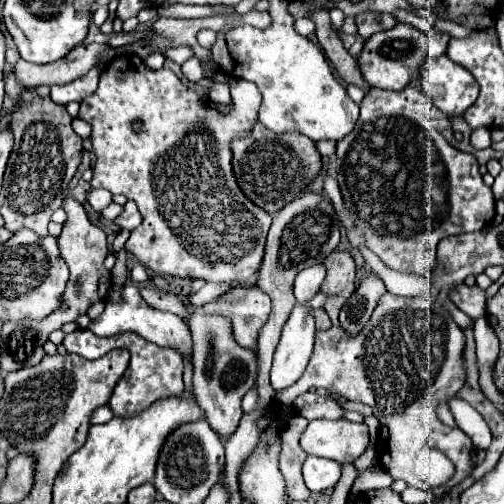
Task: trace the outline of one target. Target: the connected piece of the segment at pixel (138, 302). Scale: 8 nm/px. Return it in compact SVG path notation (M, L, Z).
M125 284L121 290L121 300L119 302L105 302L105 310L99 318L91 320L89 330L95 332L97 336L115 336L121 332L133 332L137 336L141 336L143 340L157 344L161 348L173 348L177 350L183 358L191 358L193 356L193 342L191 342L191 330L189 326L175 314L169 312L159 312L153 310L149 304L145 304L145 300L141 300L137 286L133 284Z

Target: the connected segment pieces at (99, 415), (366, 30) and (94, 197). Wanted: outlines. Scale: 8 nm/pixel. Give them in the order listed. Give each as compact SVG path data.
M101 406L91 414L91 424L105 424L113 418L113 412L109 406Z
M365 12L365 14L359 14L355 16L355 22L357 22L357 28L359 28L359 36L363 38L369 38L381 30L389 30L397 24L397 20L389 14L375 14L375 12Z
M91 190L87 194L87 202L91 204L91 208L95 212L101 212L103 208L107 208L111 204L111 194L107 190Z

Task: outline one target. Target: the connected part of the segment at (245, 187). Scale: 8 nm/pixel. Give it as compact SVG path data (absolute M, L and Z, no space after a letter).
M259 122L247 138L233 140L231 148L233 170L241 190L269 214L279 212L285 204L303 194L307 184L321 170L321 154L313 140L301 134L273 134Z

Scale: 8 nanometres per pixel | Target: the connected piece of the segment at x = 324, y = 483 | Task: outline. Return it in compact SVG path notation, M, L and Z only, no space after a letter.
M307 456L303 462L303 480L311 492L323 492L333 488L341 478L341 466L335 460Z

